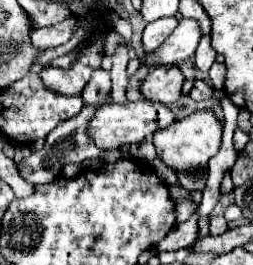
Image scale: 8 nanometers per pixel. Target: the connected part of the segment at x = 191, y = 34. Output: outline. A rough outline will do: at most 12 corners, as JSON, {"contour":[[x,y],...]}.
{"contour":[[183,19],[145,67],[177,65],[195,55],[201,31]]}

